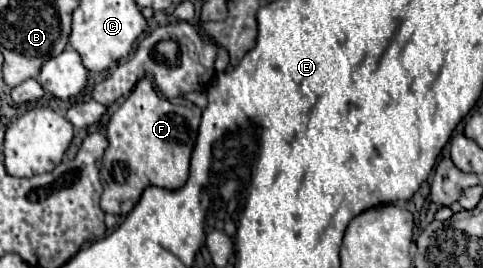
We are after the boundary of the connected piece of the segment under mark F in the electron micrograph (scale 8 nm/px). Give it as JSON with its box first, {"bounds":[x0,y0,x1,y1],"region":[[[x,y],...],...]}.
{"bounds":[101,78,201,218],"region":[[[143,78],[107,124],[109,146],[101,164],[103,212],[125,218],[149,184],[169,190],[181,188],[189,176],[189,158],[199,122],[201,108],[171,104],[155,92],[151,80]]]}

